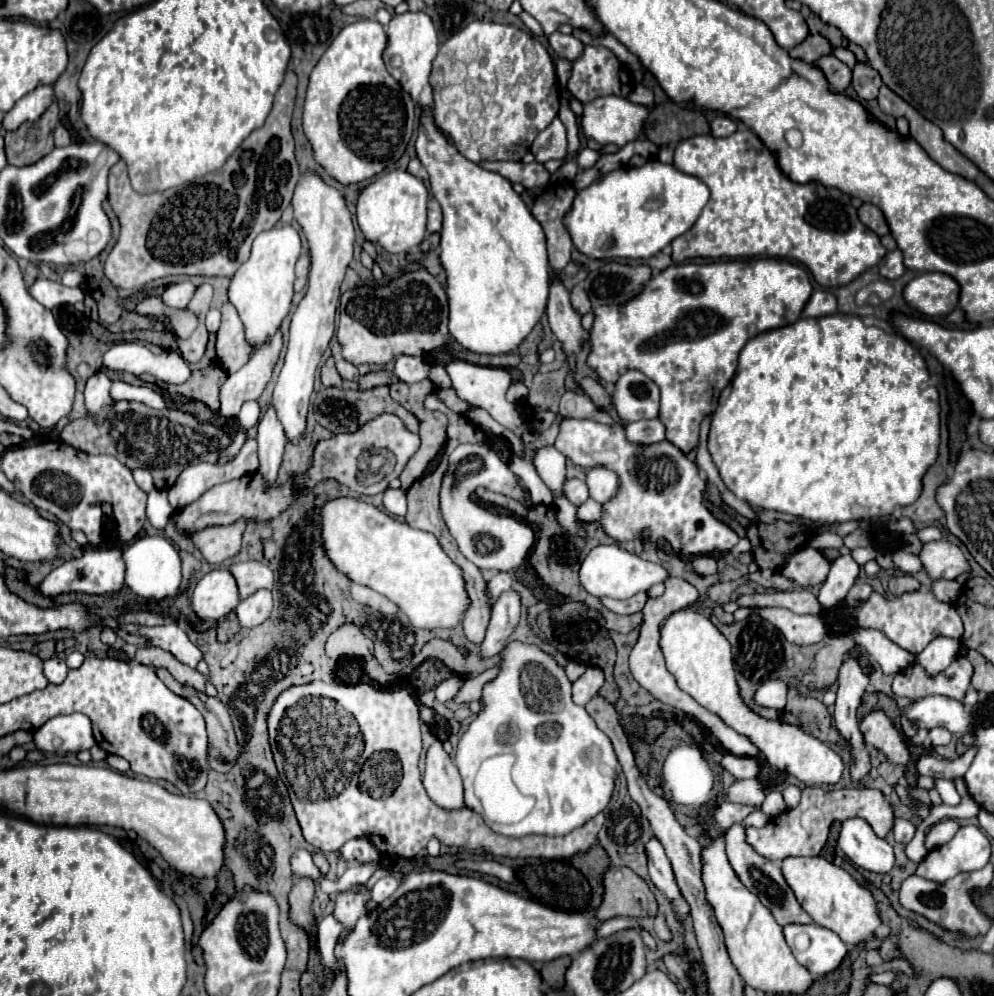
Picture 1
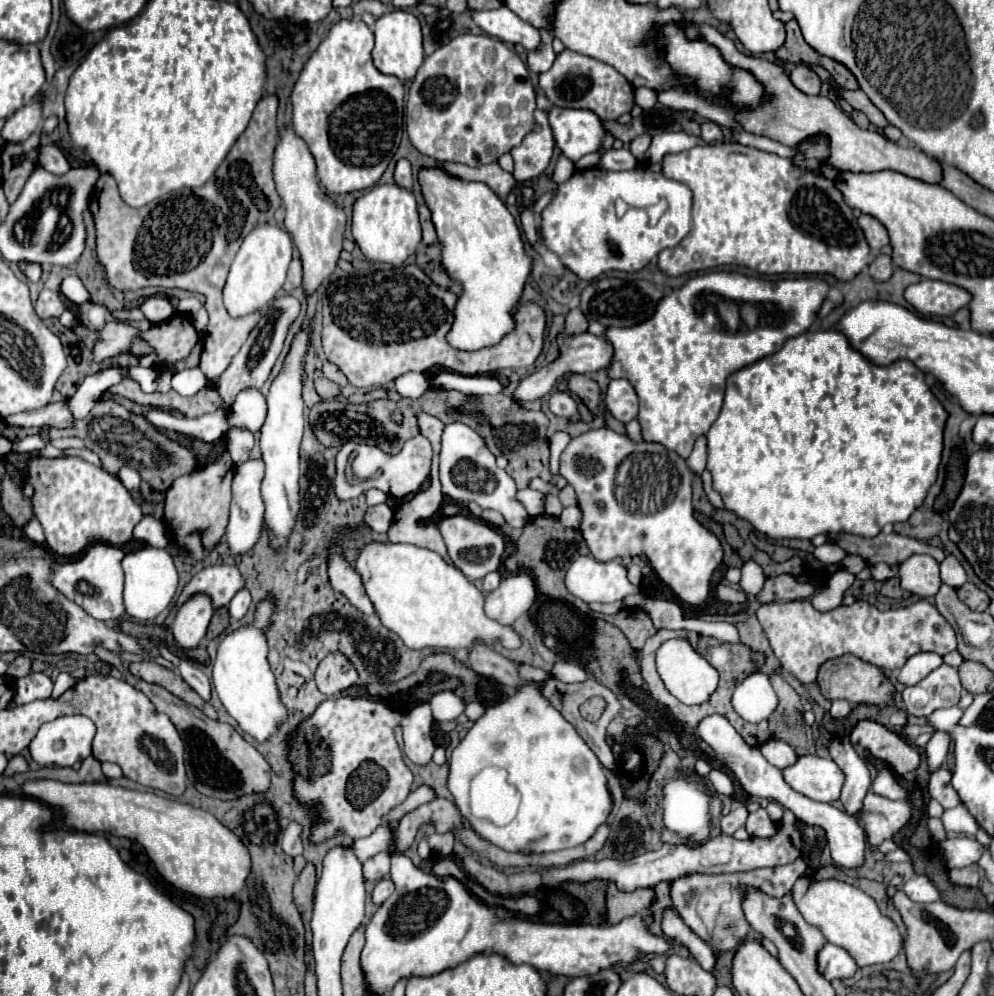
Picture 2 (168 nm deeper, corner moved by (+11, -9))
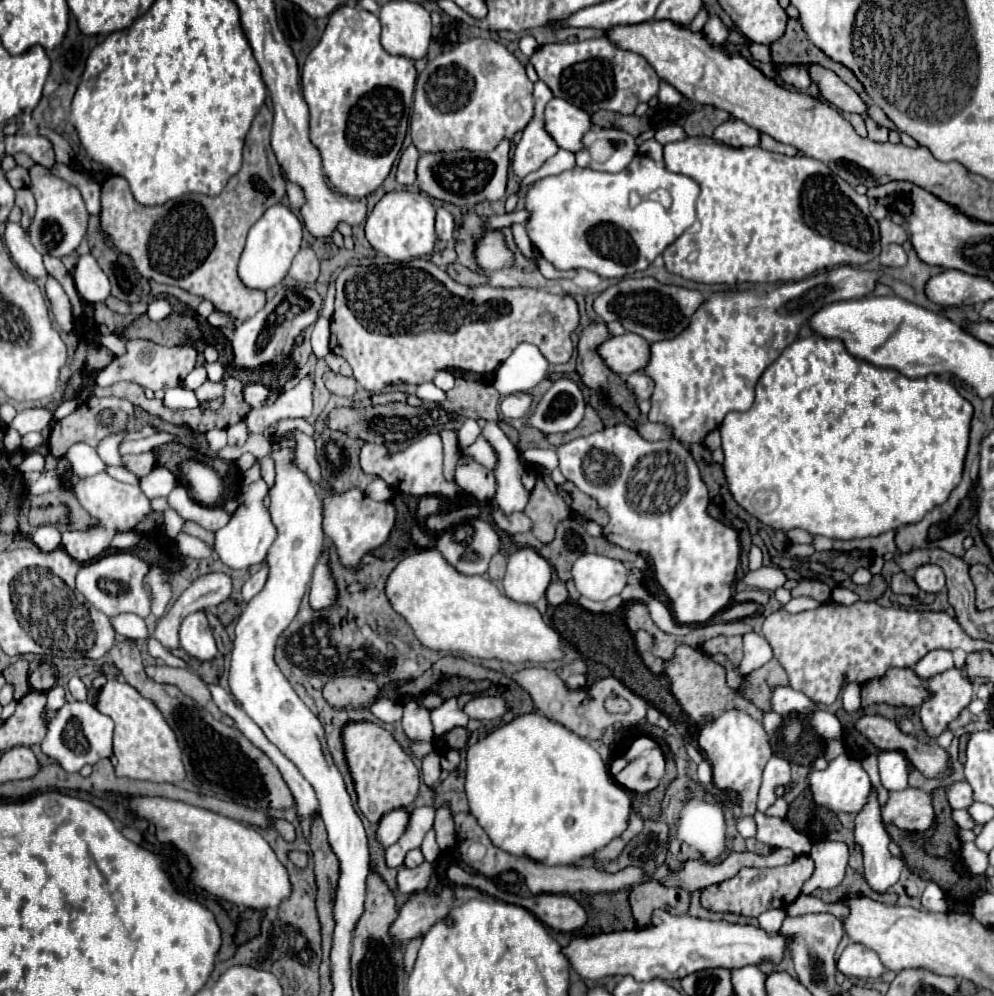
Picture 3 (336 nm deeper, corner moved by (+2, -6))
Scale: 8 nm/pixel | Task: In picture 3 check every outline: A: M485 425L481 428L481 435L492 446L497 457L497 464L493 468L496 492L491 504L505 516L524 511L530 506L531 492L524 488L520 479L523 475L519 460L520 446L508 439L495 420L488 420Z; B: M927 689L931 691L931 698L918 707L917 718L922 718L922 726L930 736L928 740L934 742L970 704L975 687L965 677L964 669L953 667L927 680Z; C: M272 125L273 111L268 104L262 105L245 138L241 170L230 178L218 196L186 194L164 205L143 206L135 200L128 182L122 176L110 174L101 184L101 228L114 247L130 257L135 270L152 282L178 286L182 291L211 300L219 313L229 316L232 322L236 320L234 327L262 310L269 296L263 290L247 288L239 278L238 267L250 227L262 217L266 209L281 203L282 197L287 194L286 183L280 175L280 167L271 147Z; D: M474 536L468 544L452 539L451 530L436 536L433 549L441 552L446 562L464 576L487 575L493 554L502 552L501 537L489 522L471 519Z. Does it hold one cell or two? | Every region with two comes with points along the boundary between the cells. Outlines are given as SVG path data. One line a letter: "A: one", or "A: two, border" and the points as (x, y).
A: one
B: one
C: one
D: one

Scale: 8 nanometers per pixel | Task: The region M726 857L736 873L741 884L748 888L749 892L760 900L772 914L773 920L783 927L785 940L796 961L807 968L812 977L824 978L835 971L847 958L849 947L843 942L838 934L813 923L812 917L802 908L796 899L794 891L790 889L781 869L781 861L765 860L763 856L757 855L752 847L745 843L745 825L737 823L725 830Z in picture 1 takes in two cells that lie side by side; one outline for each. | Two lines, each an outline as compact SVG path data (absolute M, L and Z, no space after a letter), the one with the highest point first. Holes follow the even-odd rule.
M737 823L725 830L726 857L732 866L732 871L736 873L741 884L748 888L749 892L760 900L772 914L773 920L780 927L788 924L813 924L812 917L802 908L799 900L796 899L794 891L790 889L781 869L781 861L765 860L763 856L757 855L752 847L745 843L745 825Z
M816 923L788 924L783 934L796 961L817 979L839 968L850 950L838 934Z

